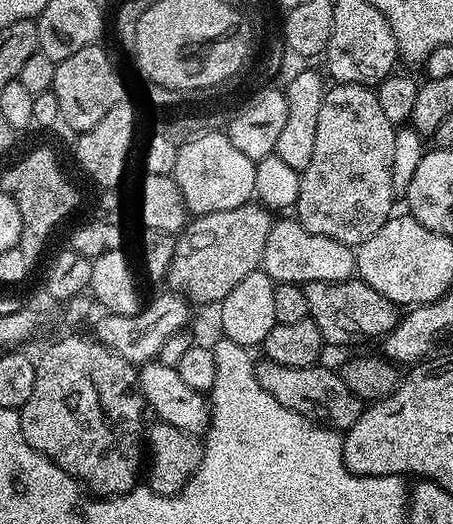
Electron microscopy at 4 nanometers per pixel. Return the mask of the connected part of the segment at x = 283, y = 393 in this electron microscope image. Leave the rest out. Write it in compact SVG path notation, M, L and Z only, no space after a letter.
M260 360L255 367L255 376L275 401L284 405L291 412L305 417L316 426L328 427L331 430L346 431L352 427L363 412L362 400L349 389L342 376L324 365L313 367L289 367Z

